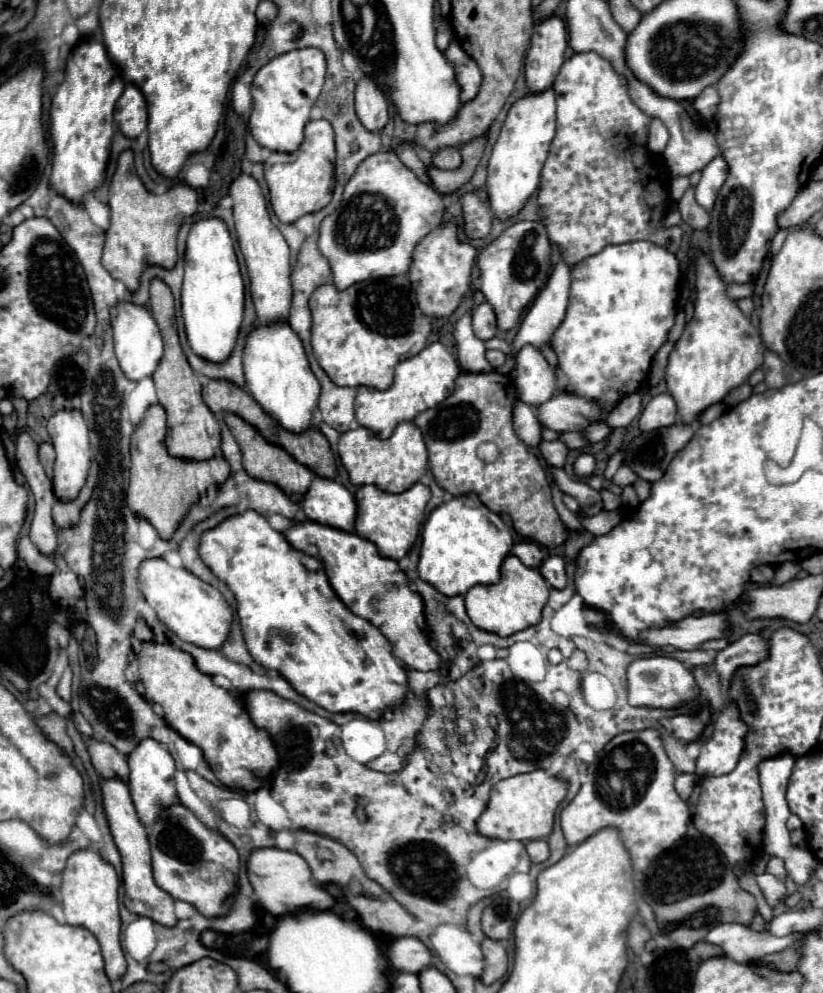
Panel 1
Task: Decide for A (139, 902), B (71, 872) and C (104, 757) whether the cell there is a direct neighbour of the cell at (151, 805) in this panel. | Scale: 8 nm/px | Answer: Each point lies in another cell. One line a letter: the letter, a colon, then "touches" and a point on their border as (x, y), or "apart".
A: touches (134, 806)
B: apart
C: touches (128, 769)

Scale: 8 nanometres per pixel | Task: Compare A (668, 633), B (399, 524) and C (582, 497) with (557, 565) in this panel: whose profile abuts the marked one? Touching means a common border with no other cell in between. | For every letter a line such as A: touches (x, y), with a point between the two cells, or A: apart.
A: apart
B: apart
C: apart

